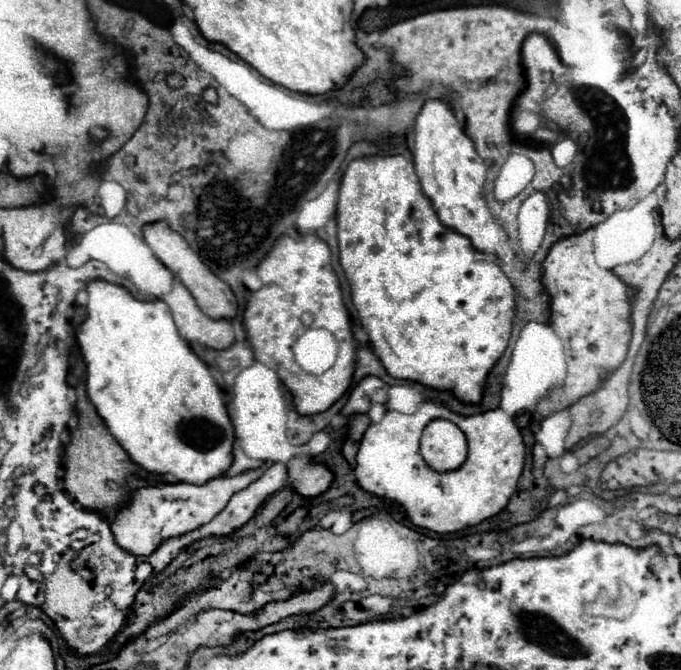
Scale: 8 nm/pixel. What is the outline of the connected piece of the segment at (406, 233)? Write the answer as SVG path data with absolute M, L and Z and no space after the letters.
M395 154L395 156L365 156L365 158L355 158L349 162L349 166L343 174L343 180L341 180L341 188L339 188L337 238L339 238L339 260L341 260L341 266L351 282L353 304L359 312L361 326L369 334L369 344L371 344L373 352L379 356L379 360L383 362L389 376L401 378L401 380L421 382L421 384L437 388L437 390L453 390L453 394L463 402L471 402L471 404L479 402L481 394L483 394L485 378L487 378L489 370L495 366L495 362L501 358L501 354L505 352L509 336L511 336L515 288L511 286L509 278L503 274L503 270L495 262L475 260L475 248L467 236L441 224L435 210L431 208L431 202L421 192L421 184L419 184L419 178L415 174L415 166L409 158Z

